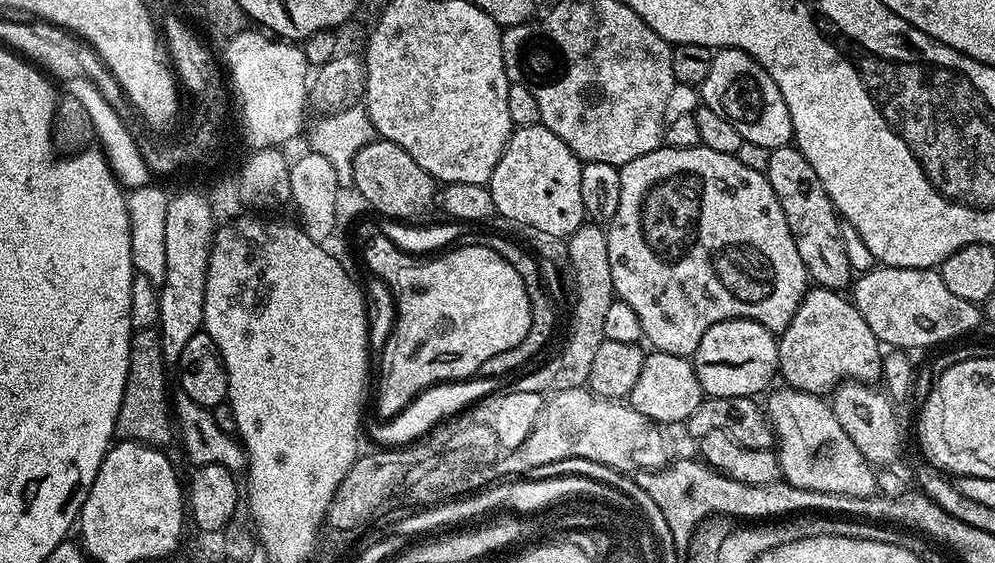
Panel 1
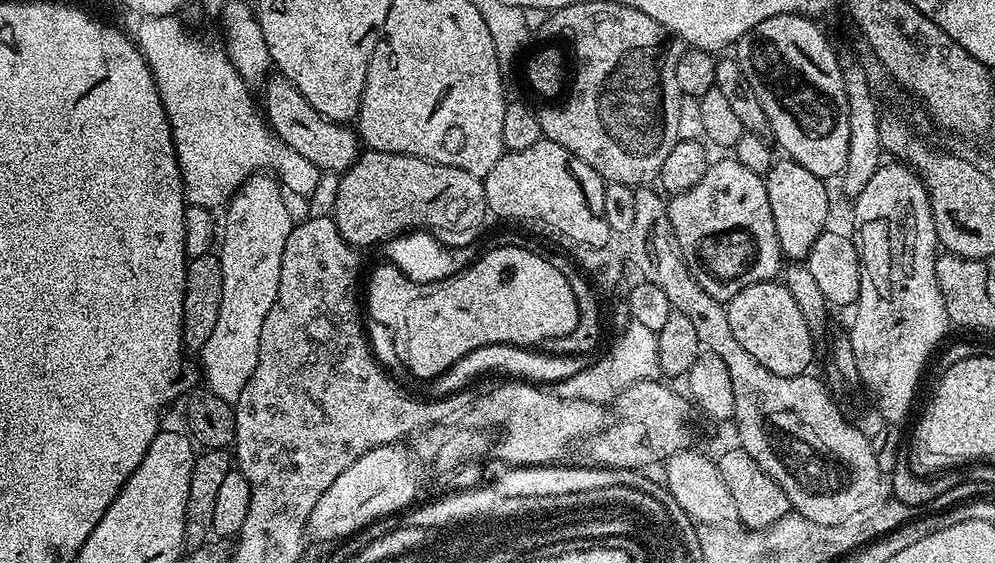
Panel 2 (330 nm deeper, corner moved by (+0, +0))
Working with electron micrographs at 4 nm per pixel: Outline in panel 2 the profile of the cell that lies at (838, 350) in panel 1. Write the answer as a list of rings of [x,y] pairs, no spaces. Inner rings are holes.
[[[780,158],[773,163],[764,181],[770,198],[770,214],[774,214],[774,230],[778,230],[780,255],[788,262],[807,261],[814,242],[828,224],[828,187],[820,177],[810,174],[796,160]]]

